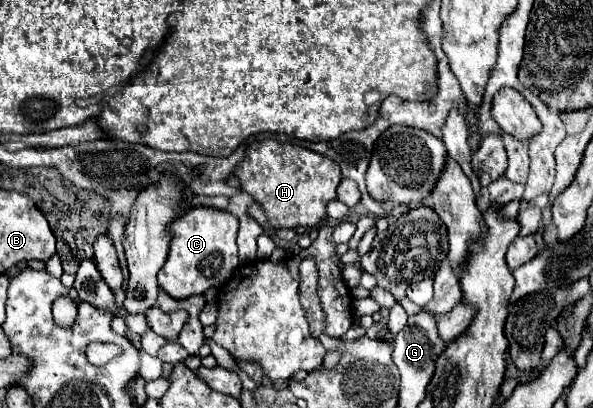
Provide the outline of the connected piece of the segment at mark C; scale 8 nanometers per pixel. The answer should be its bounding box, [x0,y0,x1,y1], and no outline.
[157,207,239,299]

